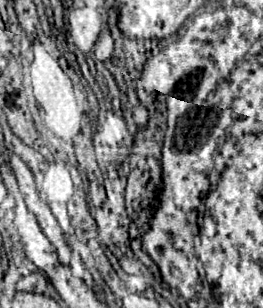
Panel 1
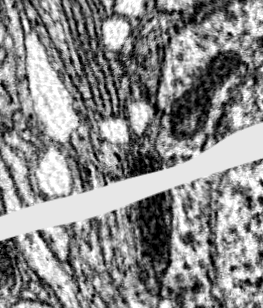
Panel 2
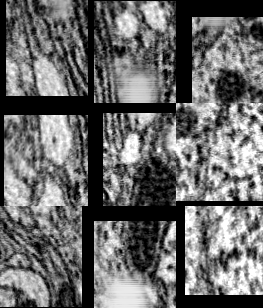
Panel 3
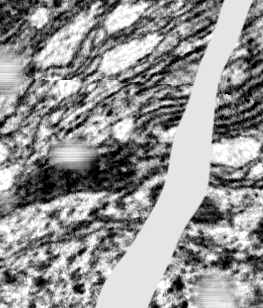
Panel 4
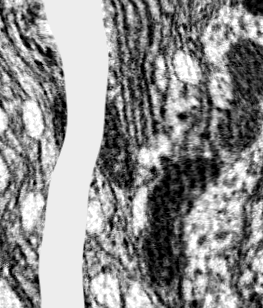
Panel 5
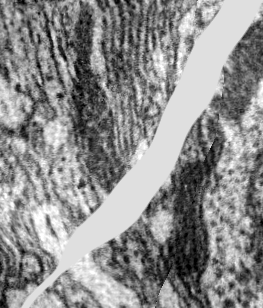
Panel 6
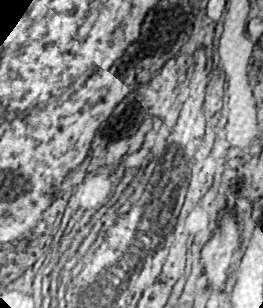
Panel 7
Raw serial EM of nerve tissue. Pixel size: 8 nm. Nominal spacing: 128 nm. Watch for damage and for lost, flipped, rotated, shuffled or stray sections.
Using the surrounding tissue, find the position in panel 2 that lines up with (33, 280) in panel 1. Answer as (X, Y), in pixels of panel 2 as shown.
(37, 292)

